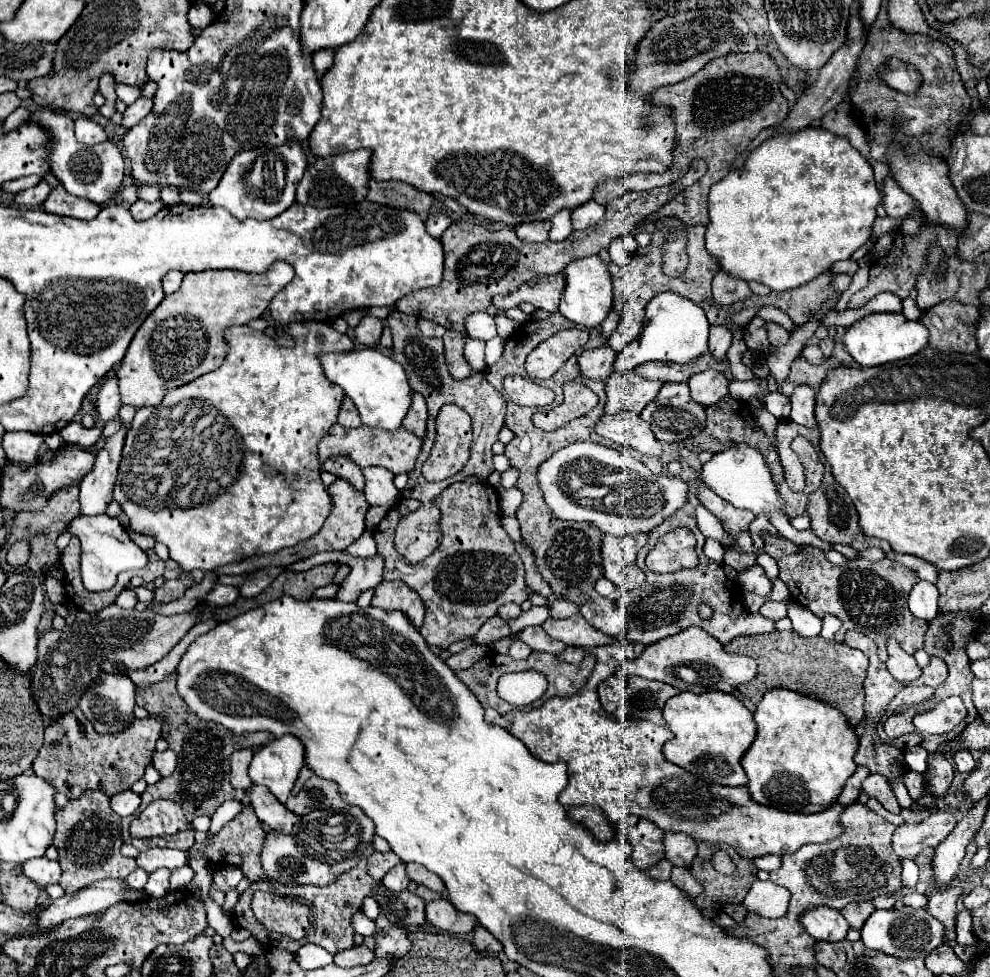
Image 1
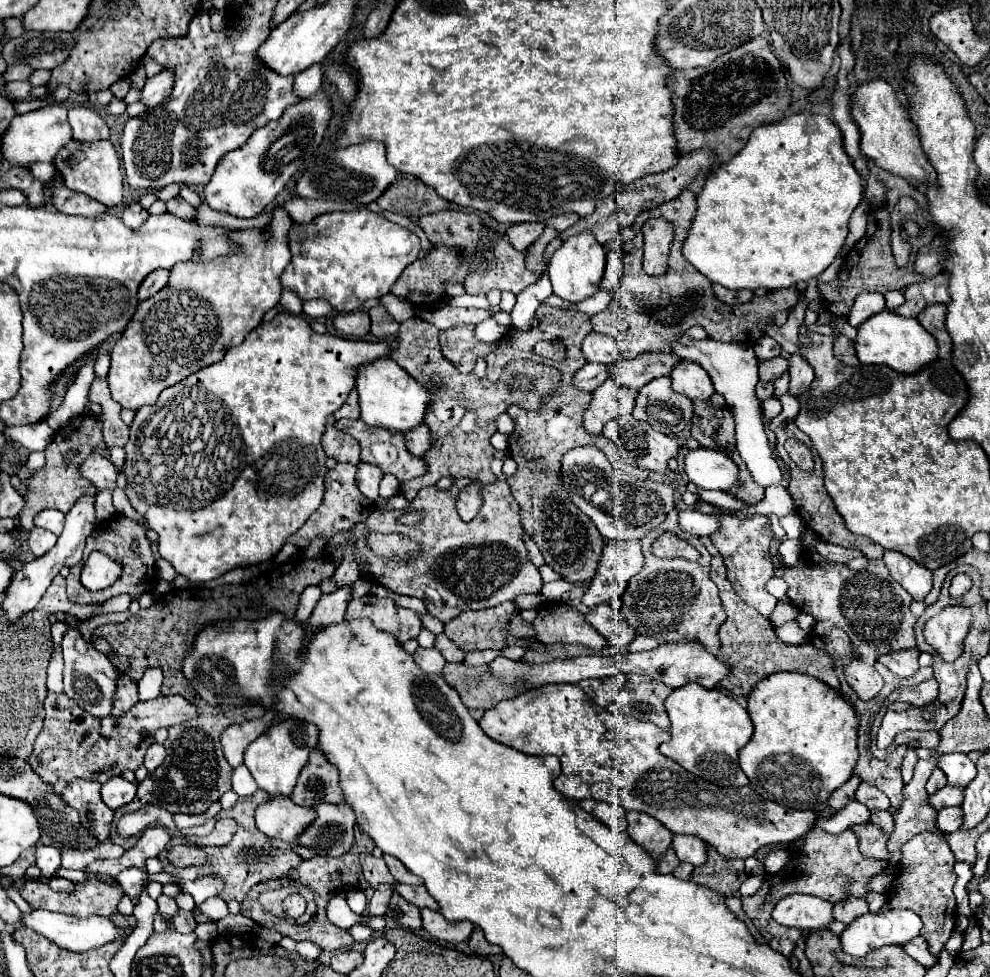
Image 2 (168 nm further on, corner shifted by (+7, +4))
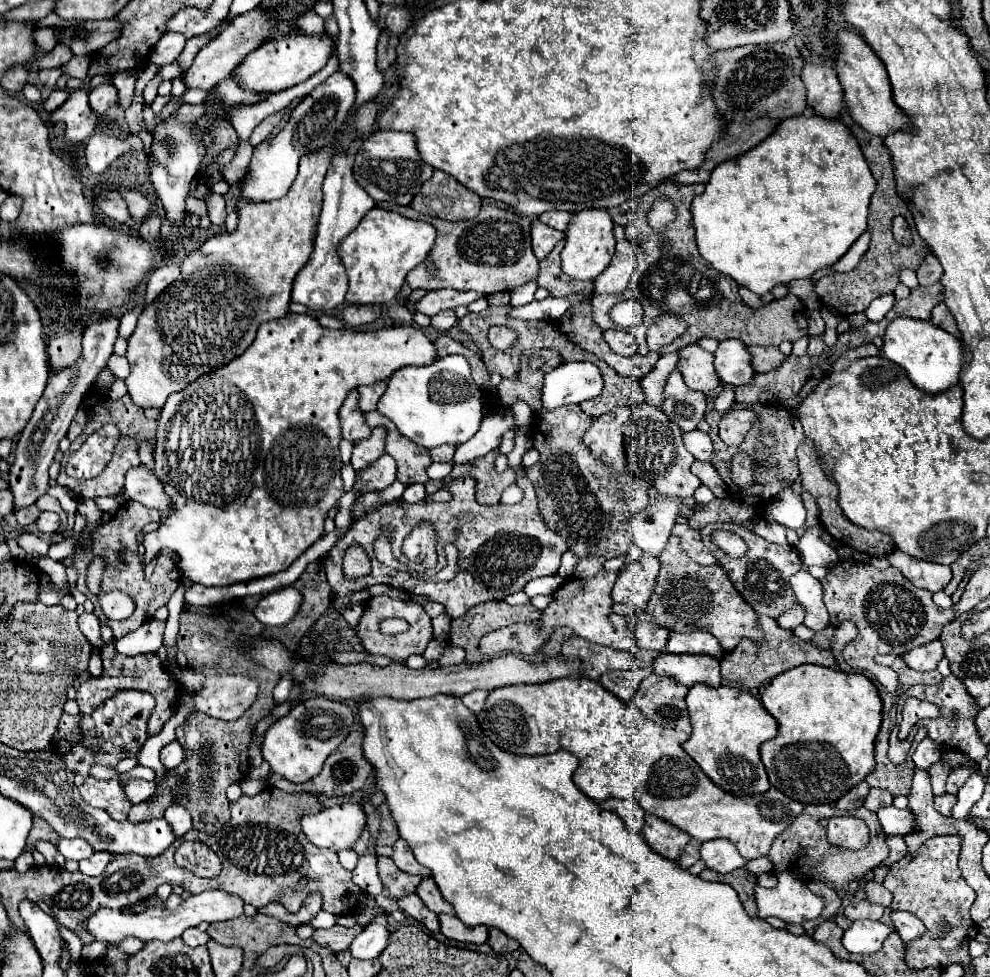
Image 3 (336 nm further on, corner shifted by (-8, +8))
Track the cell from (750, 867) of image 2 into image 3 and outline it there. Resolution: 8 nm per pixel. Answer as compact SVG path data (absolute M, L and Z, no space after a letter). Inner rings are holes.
M711 839L701 843L701 859L709 869L719 873L729 873L747 865L747 859L743 859L737 847L727 839Z

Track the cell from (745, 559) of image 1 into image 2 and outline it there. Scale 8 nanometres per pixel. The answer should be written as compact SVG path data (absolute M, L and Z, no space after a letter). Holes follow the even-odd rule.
M724 515L724 517L720 517L720 529L710 535L714 547L724 557L726 577L732 583L734 591L764 617L770 617L772 609L778 603L778 599L772 597L764 587L776 569L770 561L770 555L768 555L772 537L774 537L774 533L770 529L770 519L764 515L756 515L750 519L742 519L742 521L732 515Z

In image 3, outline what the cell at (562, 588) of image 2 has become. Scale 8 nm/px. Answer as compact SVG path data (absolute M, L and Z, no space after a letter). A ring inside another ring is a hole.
M559 575L539 577L539 579L533 579L531 583L527 583L525 593L529 597L535 597L535 595L553 595L559 587L563 587L563 583L565 583L565 577L559 577Z

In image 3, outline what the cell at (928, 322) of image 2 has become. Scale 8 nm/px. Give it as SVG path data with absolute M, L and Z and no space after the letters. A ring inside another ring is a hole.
M945 303L935 305L933 315L931 315L931 323L935 323L935 325L937 325L937 327L941 327L941 329L945 329L945 331L947 331L947 333L951 333L953 337L961 339L961 331L957 329L957 323L955 323L955 319L953 319L953 315L951 315L951 311L947 309L947 305L945 305Z

